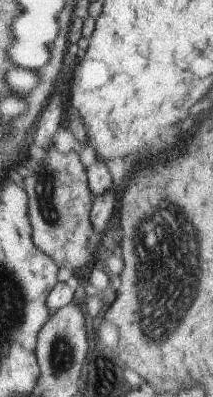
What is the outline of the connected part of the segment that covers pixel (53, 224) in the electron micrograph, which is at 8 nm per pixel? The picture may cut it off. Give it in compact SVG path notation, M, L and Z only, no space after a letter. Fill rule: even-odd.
M53 145L48 152L37 153L32 146L31 153L18 164L16 171L24 177L23 189L28 200L28 217L34 245L48 254L58 267L61 267L62 262L68 261L67 267L79 269L91 257L89 211L92 195L77 153L62 155Z

